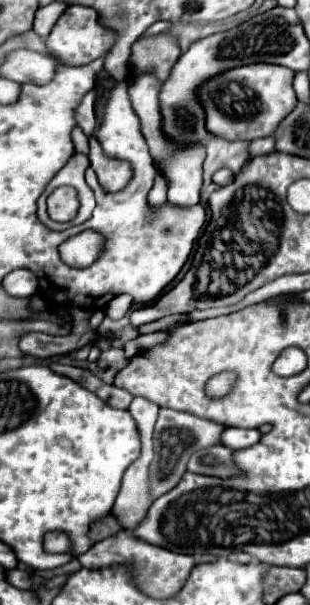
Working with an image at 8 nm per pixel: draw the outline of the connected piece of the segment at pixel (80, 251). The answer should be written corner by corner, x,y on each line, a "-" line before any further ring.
85,230
59,246
62,261
73,268
90,266
103,250
105,239
93,230

